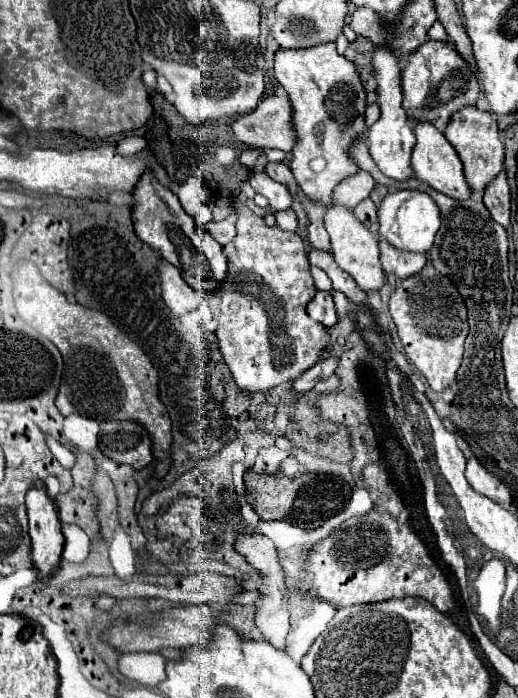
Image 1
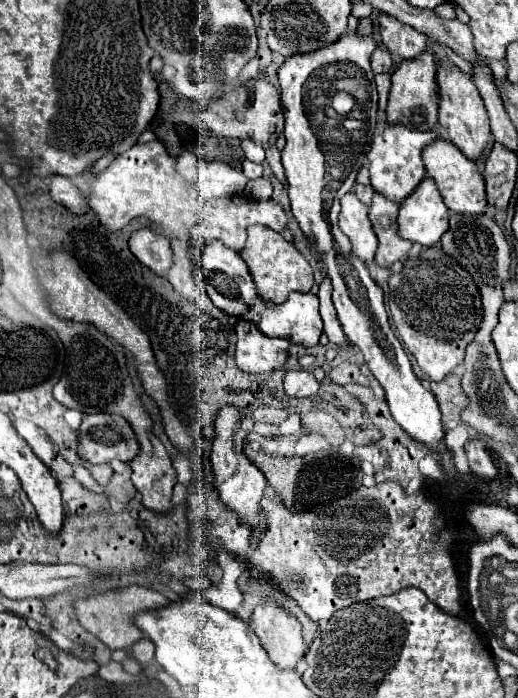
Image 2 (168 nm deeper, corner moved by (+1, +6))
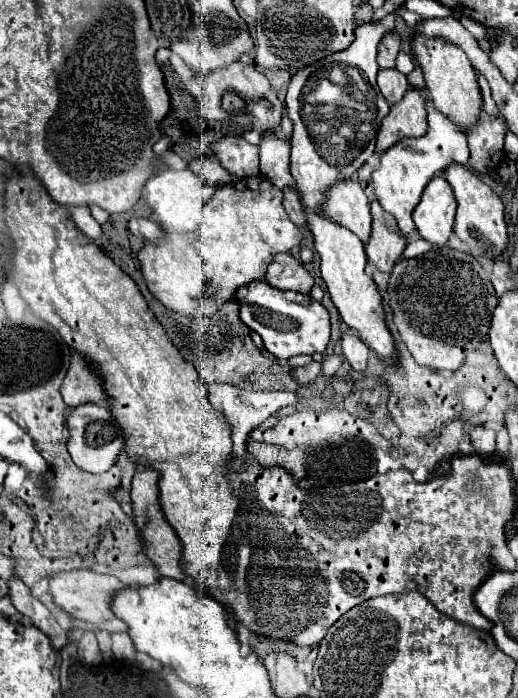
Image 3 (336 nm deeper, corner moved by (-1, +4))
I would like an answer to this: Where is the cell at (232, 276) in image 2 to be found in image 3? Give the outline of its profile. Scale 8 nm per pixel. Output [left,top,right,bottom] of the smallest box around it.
[234,281,330,359]

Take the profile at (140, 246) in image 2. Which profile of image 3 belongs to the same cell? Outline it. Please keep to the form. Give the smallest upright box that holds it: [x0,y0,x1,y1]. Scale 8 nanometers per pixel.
[128,217,162,243]

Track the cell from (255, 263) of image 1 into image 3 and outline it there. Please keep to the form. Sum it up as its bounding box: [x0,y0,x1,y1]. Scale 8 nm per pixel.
[266,253,314,295]

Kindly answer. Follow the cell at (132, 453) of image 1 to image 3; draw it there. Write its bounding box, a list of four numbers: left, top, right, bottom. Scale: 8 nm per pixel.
[66,403,124,473]

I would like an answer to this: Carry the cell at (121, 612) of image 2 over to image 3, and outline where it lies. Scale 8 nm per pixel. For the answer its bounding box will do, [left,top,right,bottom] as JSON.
[48,569,128,633]

